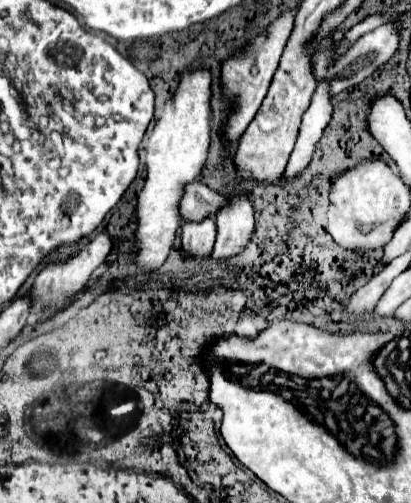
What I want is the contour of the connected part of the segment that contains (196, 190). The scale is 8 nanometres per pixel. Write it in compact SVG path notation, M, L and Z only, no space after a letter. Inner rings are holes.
M194 181L188 183L188 189L182 193L182 203L178 203L178 211L184 219L200 221L206 215L216 215L222 207L224 197L216 191L212 191L208 185Z

